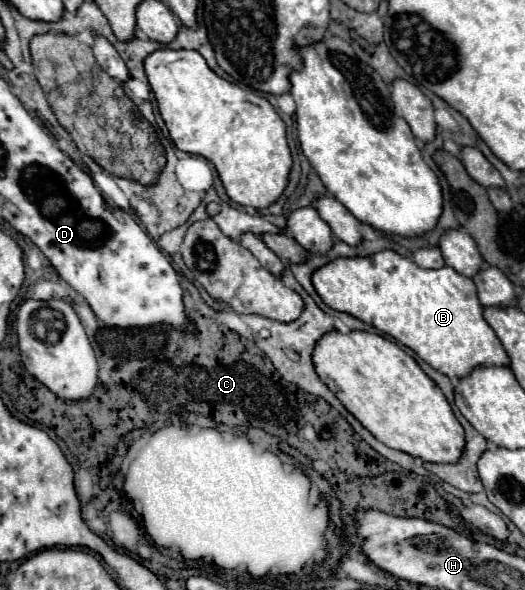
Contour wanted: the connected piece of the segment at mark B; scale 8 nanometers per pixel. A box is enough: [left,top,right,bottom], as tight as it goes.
[312,249,508,381]

